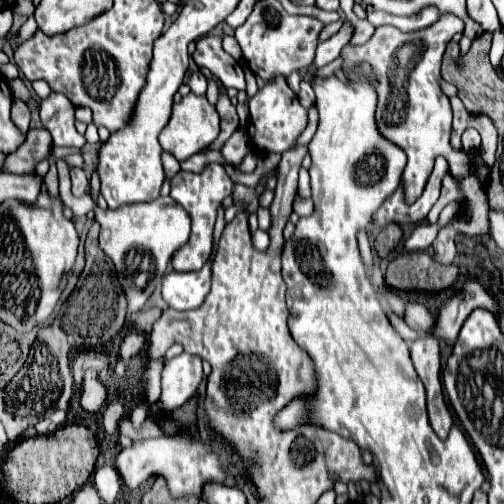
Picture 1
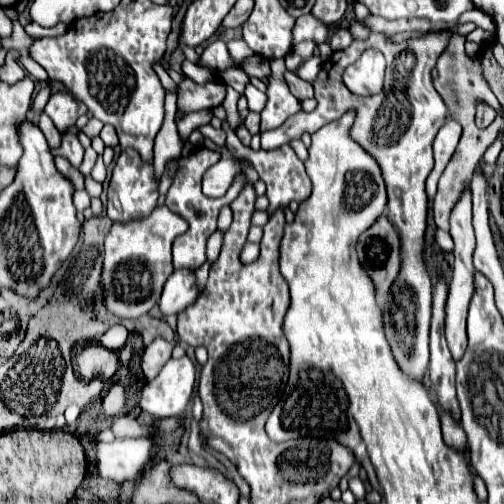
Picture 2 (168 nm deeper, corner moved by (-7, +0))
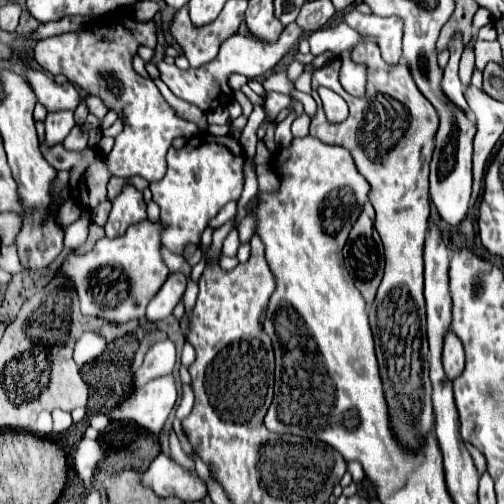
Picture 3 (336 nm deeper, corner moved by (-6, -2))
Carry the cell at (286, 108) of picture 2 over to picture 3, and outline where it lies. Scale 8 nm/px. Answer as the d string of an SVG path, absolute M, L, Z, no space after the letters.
M268 93L268 95L266 95L266 101L264 101L264 109L266 109L266 121L264 121L264 125L274 123L276 117L278 117L278 113L280 113L282 109L288 109L290 103L292 103L290 95Z

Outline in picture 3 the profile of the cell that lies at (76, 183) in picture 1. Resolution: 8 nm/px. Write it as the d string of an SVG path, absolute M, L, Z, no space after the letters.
M58 111L54 115L48 115L44 125L46 125L46 135L44 135L44 143L46 147L54 147L54 145L60 145L68 133L72 131L74 127L74 113L72 111Z

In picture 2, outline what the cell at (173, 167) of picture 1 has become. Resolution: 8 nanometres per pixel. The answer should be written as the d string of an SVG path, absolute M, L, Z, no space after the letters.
M209 109L187 113L187 115L177 123L181 137L185 137L185 139L187 139L187 137L189 137L189 133L191 133L193 129L197 129L197 127L201 127L201 125L207 125L207 123L211 121L211 117L213 117L213 113L211 113Z

